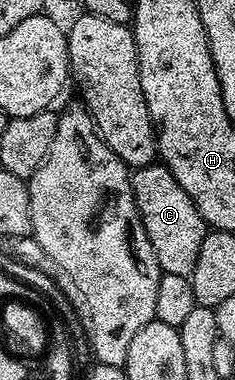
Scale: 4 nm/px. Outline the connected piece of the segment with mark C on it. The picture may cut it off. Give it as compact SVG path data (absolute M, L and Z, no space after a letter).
M158 161L137 168L130 184L134 190L134 204L138 216L144 225L144 233L152 245L152 253L156 253L158 268L164 275L176 273L190 276L192 269L196 269L196 256L200 253L200 245L204 245L208 230L192 197L188 197L188 193L180 189L180 181L176 181L176 177L172 177L168 168Z

